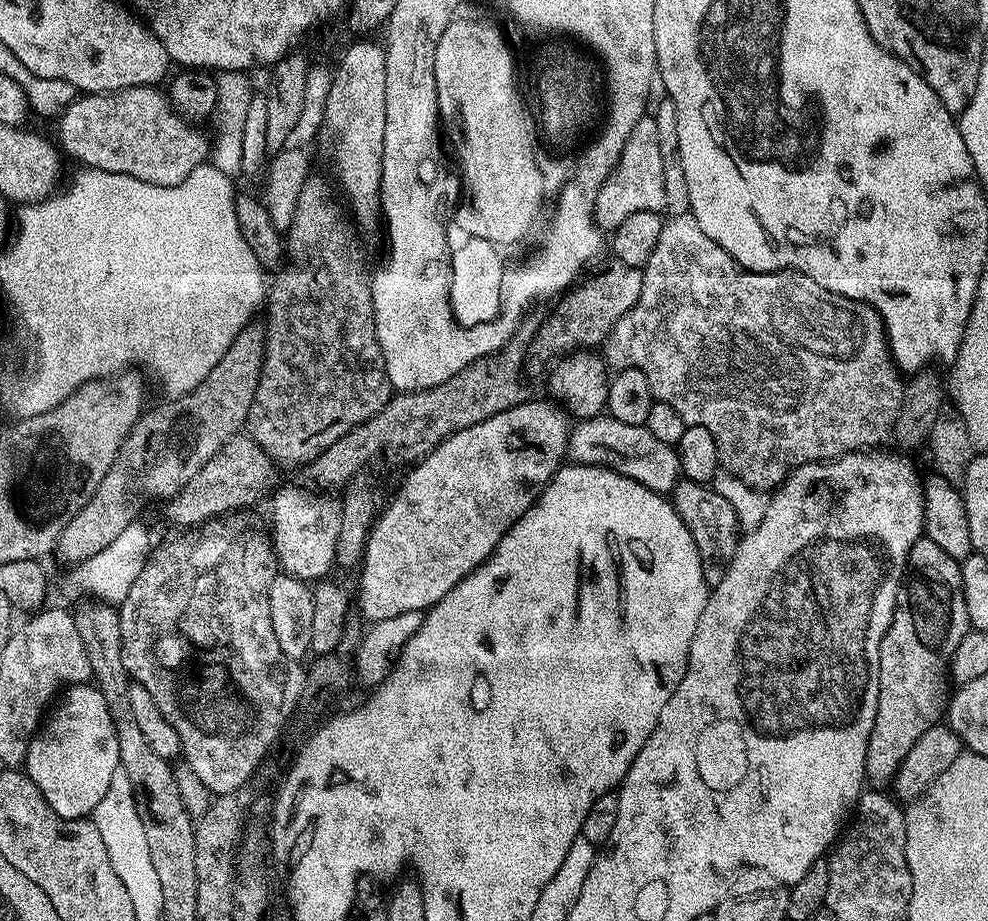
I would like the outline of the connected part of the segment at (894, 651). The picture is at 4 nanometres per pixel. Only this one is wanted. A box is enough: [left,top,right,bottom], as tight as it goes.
[864,538,970,790]

